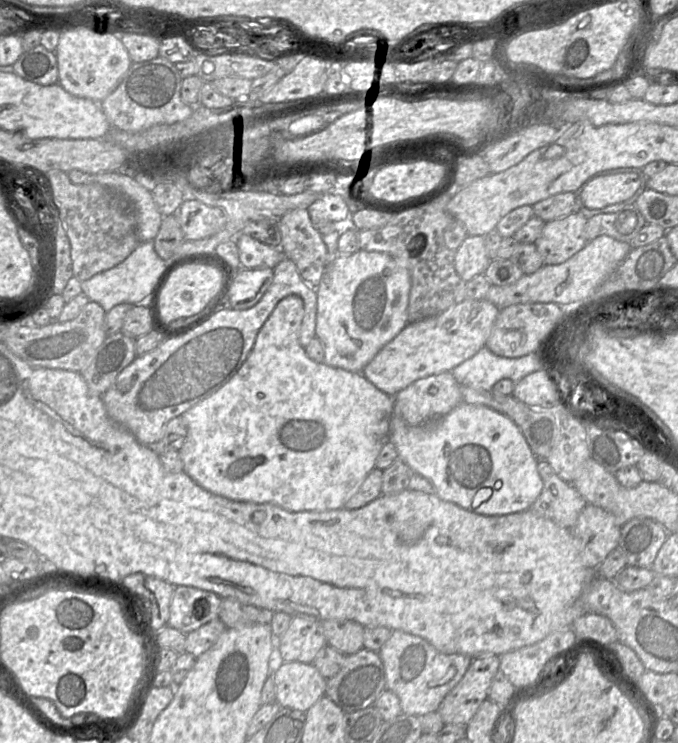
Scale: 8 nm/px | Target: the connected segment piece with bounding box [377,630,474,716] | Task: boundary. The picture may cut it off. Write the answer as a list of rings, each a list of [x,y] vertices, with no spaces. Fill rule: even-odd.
[[[399,630],[392,631],[390,638],[377,653],[383,663],[386,688],[398,696],[402,713],[415,716],[437,711],[444,697],[462,679],[474,659],[463,654],[441,653],[423,638]]]

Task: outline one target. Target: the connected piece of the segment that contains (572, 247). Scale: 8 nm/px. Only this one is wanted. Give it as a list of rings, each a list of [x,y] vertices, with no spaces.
[[[571,213],[545,223],[541,235],[534,242],[544,264],[561,264],[586,246],[585,217]]]

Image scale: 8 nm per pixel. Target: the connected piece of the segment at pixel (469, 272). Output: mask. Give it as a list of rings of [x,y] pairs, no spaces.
[[[468,235],[456,250],[454,268],[458,276],[467,282],[476,275],[484,274],[490,261],[483,236]]]

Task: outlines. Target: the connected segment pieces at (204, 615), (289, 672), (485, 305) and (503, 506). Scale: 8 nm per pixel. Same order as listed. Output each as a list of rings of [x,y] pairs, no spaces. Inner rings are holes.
[[[176,586],[170,602],[168,626],[187,635],[219,619],[221,603],[222,599],[213,592]]]
[[[284,662],[273,676],[276,702],[306,712],[326,695],[327,679],[312,663]]]
[[[464,299],[437,315],[408,323],[361,373],[379,390],[394,397],[418,379],[450,372],[485,346],[499,311],[486,299]]]
[[[462,401],[446,415],[420,426],[410,426],[399,416],[392,415],[389,441],[394,444],[398,459],[414,473],[428,479],[439,498],[477,514],[508,515],[528,510],[543,489],[537,469],[539,459],[531,451],[519,427],[507,416],[484,405]]]

